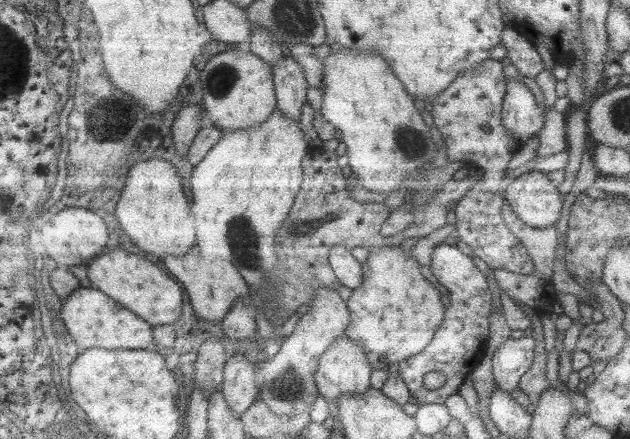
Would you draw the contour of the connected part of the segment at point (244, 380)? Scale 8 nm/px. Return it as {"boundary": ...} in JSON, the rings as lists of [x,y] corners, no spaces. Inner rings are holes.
{"boundary":[[[243,353],[228,355],[221,377],[220,394],[236,415],[242,415],[258,399],[259,387],[254,380],[257,365],[254,360],[247,358]]]}

